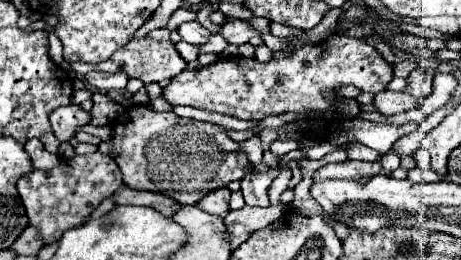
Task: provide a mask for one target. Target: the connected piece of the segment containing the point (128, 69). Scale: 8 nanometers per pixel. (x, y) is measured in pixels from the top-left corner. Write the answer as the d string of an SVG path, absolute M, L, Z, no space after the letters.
M133 38L123 48L115 50L113 56L109 60L101 62L101 64L95 65L78 61L71 62L70 65L76 73L83 76L90 71L109 72L109 74L123 72L129 78L139 78L143 84L149 84L149 82L161 82L161 80L167 80L167 78L175 78L179 72L185 70L187 62L183 62L181 56L179 56L179 52L175 52L175 42L171 42L171 40Z

